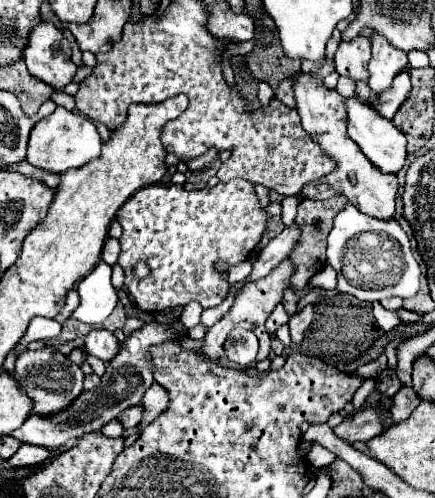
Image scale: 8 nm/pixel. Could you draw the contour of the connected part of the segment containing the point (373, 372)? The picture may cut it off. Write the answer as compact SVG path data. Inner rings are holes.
M382 353L376 361L372 361L372 363L368 363L368 365L362 365L362 367L358 367L353 374L360 377L376 377L380 371L384 371L384 365L386 365L386 355Z

